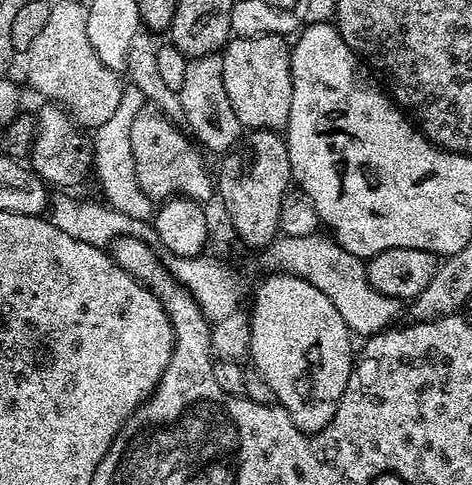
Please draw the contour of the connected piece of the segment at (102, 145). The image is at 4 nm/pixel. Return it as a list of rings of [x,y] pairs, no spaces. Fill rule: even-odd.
[[[126,85],[123,89],[121,104],[117,106],[109,120],[105,121],[93,134],[93,170],[97,176],[101,190],[104,194],[104,201],[115,211],[122,215],[129,216],[136,222],[147,221],[152,217],[155,210],[155,204],[147,193],[137,182],[136,164],[133,160],[132,144],[130,133],[133,128],[133,120],[136,119],[137,112],[145,104],[139,88]]]

